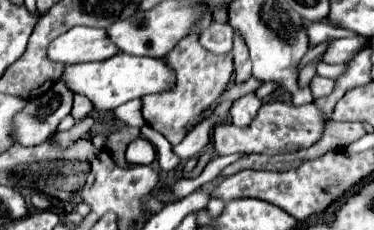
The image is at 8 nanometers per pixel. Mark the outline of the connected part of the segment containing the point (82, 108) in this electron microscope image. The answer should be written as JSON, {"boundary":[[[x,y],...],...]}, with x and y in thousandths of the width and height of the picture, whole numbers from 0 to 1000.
{"boundary":[[[209,409],[209,417],[198,417],[198,470],[193,470],[193,504],[203,513],[203,522],[219,522],[219,513],[230,513],[241,487],[246,487],[246,443],[230,426],[230,417],[219,417],[219,409]]]}

